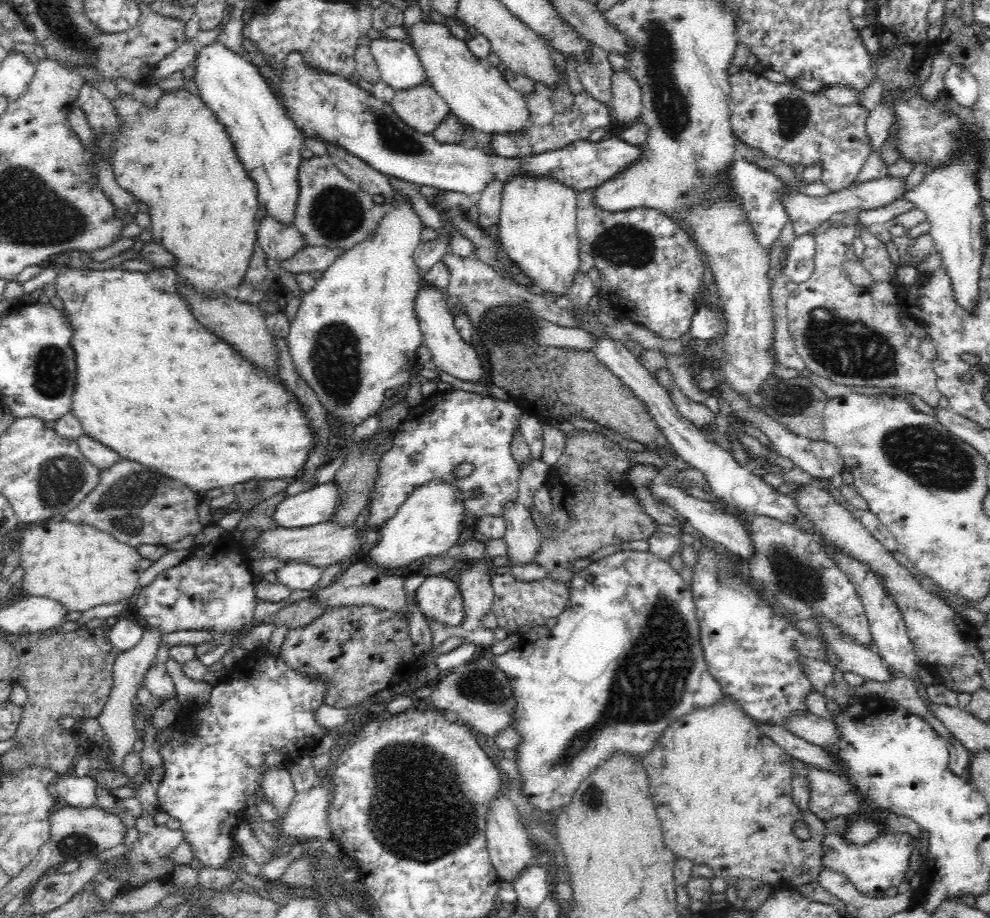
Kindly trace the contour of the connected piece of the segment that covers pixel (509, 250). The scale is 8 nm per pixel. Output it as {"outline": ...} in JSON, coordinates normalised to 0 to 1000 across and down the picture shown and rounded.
{"outline":[[[523,188],[508,204],[504,260],[509,277],[543,310],[545,318],[570,322],[585,294],[583,209],[556,193]]]}

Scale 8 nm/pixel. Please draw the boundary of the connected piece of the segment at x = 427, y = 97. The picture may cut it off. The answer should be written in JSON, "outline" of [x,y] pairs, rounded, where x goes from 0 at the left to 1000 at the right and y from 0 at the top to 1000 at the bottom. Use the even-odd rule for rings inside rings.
{"outline":[[[433,89],[399,99],[394,114],[411,136],[431,147],[434,147],[454,123],[451,110]]]}

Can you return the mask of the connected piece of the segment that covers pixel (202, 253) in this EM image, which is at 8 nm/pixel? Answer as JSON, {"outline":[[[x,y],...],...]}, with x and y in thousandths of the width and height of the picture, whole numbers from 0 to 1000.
{"outline":[[[186,96],[167,99],[158,114],[145,114],[127,101],[111,110],[118,122],[122,143],[114,150],[114,167],[110,175],[117,199],[138,220],[149,224],[153,240],[149,249],[154,253],[154,261],[180,282],[174,290],[176,295],[206,324],[218,319],[237,320],[247,303],[260,264],[262,222],[259,200],[242,178],[228,138],[202,105]]]}

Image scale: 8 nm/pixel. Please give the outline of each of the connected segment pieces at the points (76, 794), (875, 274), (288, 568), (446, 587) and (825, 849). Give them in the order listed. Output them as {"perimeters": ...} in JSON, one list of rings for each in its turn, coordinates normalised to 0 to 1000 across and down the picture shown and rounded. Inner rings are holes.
{"perimeters":[[[[90,844],[59,845],[59,850],[51,854],[51,859],[66,877],[91,880],[97,876],[97,847]]],[[[871,247],[868,253],[867,257],[874,266],[869,283],[873,293],[879,298],[880,305],[900,308],[906,291],[899,282],[895,267],[885,256],[880,255],[876,247]]],[[[301,611],[287,612],[281,615],[278,627],[281,634],[291,638],[295,644],[312,644],[320,638],[321,632],[325,627],[325,618]]],[[[432,626],[420,643],[421,660],[432,675],[440,675],[451,682],[465,682],[469,676],[469,659],[463,637],[451,627]]],[[[855,889],[842,890],[833,895],[835,910],[830,916],[830,942],[842,950],[851,952],[859,962],[863,963],[863,968],[875,977],[887,979],[893,977],[893,973],[898,967],[907,966],[909,962],[914,960],[915,951],[919,947],[919,932],[921,932],[921,918],[923,912],[917,907],[889,907],[884,914],[878,915],[876,918],[857,918],[855,916],[855,902],[857,894]]]]}

